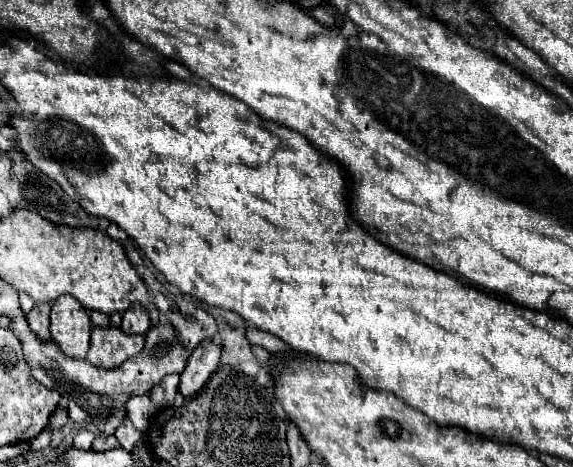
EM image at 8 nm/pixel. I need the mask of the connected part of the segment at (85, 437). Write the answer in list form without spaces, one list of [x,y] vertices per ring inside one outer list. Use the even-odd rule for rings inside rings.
[[[81,430],[77,436],[75,436],[75,440],[73,440],[73,444],[75,446],[79,446],[79,448],[83,448],[83,450],[91,450],[91,442],[93,442],[93,432],[89,432],[89,430]]]

